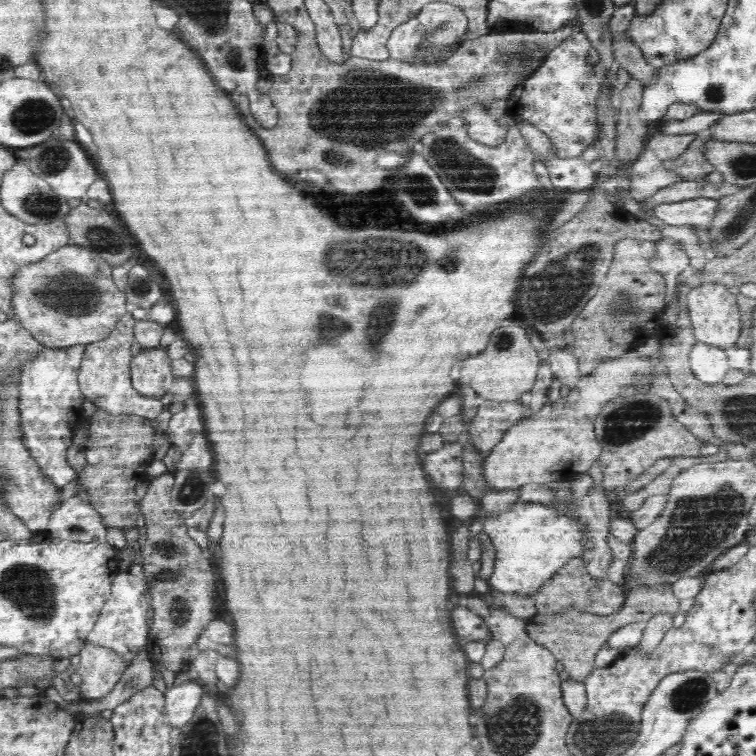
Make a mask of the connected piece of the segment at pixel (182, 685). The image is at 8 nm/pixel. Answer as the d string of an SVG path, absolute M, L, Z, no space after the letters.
M188 673L165 692L165 712L173 727L181 729L194 718L203 692L200 682Z

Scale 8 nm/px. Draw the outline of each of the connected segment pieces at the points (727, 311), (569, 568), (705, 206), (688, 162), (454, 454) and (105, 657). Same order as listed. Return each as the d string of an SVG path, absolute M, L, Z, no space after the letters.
M704 282L693 287L685 296L688 317L694 329L696 341L720 348L728 348L737 344L741 333L741 314L737 306L736 295L728 291L726 285L716 282Z
M574 557L559 568L558 572L535 592L536 612L551 615L563 609L578 609L592 613L594 616L610 616L623 607L626 597L625 589L608 578L592 578L581 557Z
M696 198L681 202L658 204L648 211L670 226L680 227L691 224L700 231L706 231L718 210L718 200L712 198Z
M708 134L698 135L688 148L676 158L663 160L662 166L665 169L676 172L688 181L704 180L706 176L715 172L716 169L708 163L705 155L705 144L712 139Z
M444 444L440 450L426 456L424 470L432 478L432 482L446 490L446 496L456 496L462 491L463 458L462 444Z
M86 642L78 654L80 666L76 669L82 676L81 697L94 700L106 696L120 681L129 664L108 648L92 645Z

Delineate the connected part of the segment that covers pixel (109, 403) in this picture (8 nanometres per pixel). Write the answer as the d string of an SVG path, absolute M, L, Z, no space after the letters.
M127 312L104 340L85 345L82 362L78 368L78 385L83 397L86 396L90 402L114 415L127 414L156 418L164 410L160 399L142 396L132 386L130 367L133 356L130 346L135 342L133 333L135 321L131 313Z

